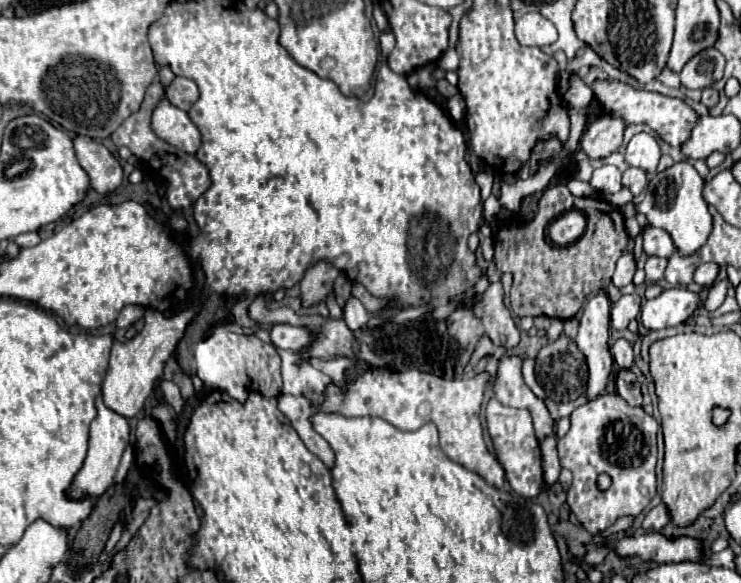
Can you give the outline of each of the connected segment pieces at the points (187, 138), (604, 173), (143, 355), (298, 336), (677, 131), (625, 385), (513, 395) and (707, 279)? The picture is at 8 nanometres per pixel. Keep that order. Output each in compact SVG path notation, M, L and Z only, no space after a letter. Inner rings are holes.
M162 98L152 112L152 128L158 138L182 152L196 154L196 150L200 148L198 128L192 124L184 110L176 108L166 98Z
M602 166L602 168L596 168L594 170L592 180L590 180L590 186L596 192L602 192L602 194L618 192L622 188L620 180L622 180L622 172L616 166Z
M198 304L190 306L184 312L174 314L172 318L166 318L158 310L148 308L144 314L146 326L140 334L136 334L128 342L114 340L112 354L110 354L110 368L102 382L102 400L110 410L114 410L116 414L120 414L124 418L134 418L142 410L144 400L148 398L148 394L154 388L154 380L162 376L166 360L174 352L178 340L182 338L184 330L186 330L188 322L192 320L192 316L196 314L196 310L198 310Z
M274 324L270 338L274 342L274 346L282 348L282 350L302 350L306 346L310 346L316 338L316 334L312 334L308 328L304 326L290 326L290 324Z
M594 80L590 88L592 88L596 100L606 108L608 114L622 118L626 126L648 124L670 146L684 144L690 138L690 132L698 120L698 114L684 100L662 96L658 92L636 90L636 88L632 88L620 80Z
M622 370L622 372L618 372L616 390L618 390L618 394L620 394L630 406L642 406L640 382L636 380L636 376L634 376L632 370Z
M502 356L498 364L498 374L494 380L494 398L504 406L526 408L534 418L534 432L542 442L546 436L554 434L554 420L546 404L534 396L522 378L522 358Z
M716 262L702 264L702 266L698 266L696 272L694 272L694 282L696 282L698 286L712 286L714 280L716 280L716 276L718 276L718 272L720 272L720 266L718 266Z

